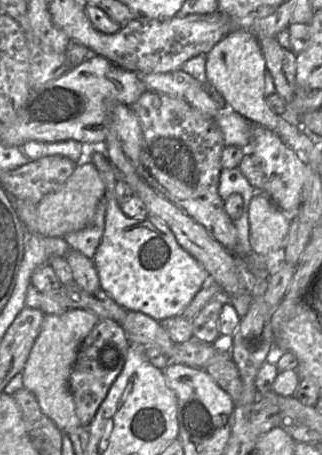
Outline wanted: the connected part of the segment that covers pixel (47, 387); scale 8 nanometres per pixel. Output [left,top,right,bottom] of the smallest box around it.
[21,309,98,432]

